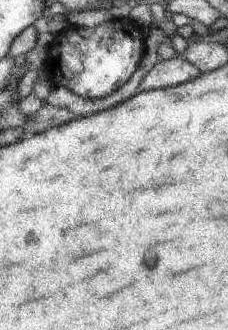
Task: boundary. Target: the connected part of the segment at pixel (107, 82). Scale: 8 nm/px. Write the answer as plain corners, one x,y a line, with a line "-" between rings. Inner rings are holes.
109,19
96,27
85,28
70,25
56,36
45,58
46,65
58,68
62,76
48,76
46,80
51,85
65,86
82,98
103,99
130,80
144,53
142,28
126,20

